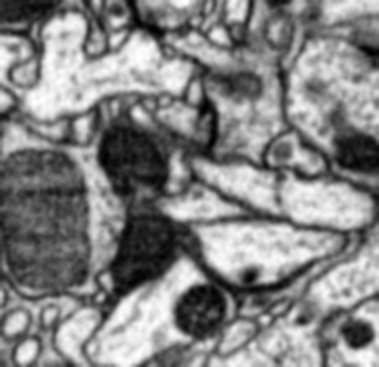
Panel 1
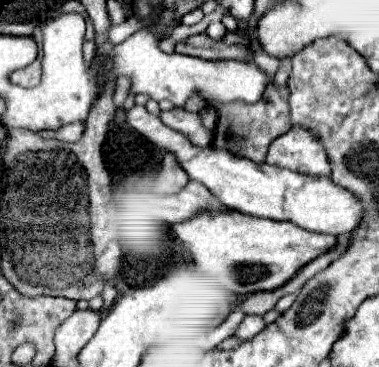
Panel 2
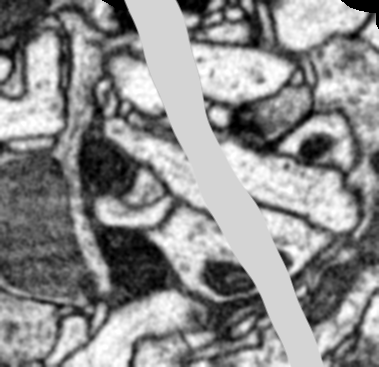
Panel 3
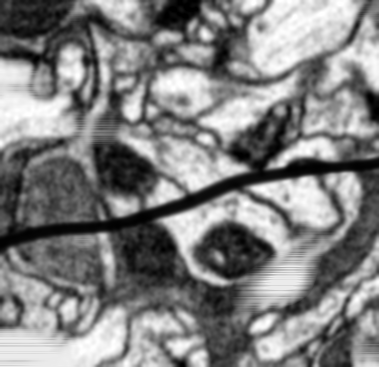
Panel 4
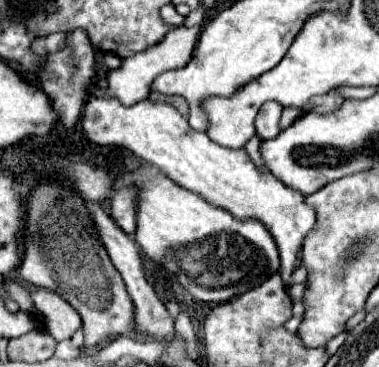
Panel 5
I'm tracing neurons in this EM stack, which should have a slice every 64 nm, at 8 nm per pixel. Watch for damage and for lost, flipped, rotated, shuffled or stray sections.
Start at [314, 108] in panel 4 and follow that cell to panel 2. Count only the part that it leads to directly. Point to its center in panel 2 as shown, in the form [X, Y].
[333, 92]

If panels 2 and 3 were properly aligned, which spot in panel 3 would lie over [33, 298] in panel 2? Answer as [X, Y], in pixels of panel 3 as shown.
[23, 303]

